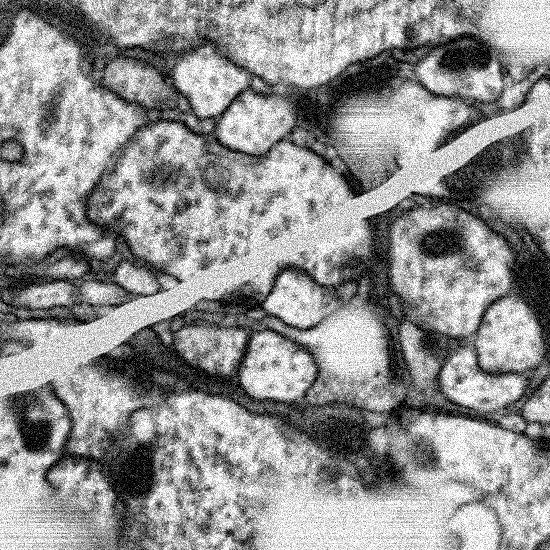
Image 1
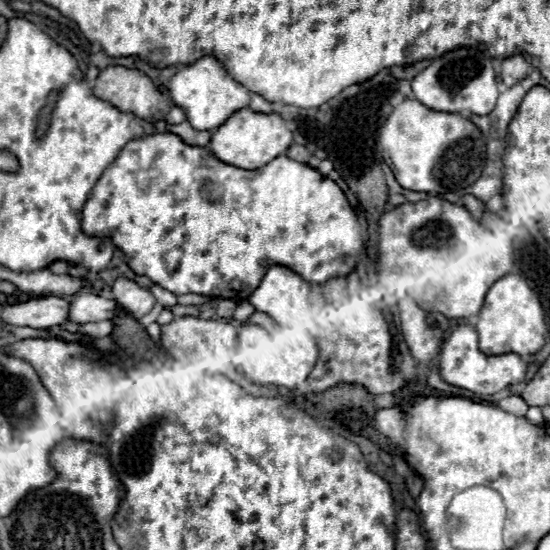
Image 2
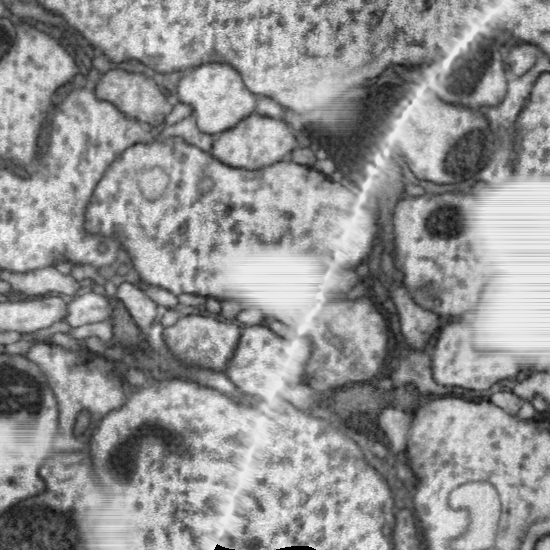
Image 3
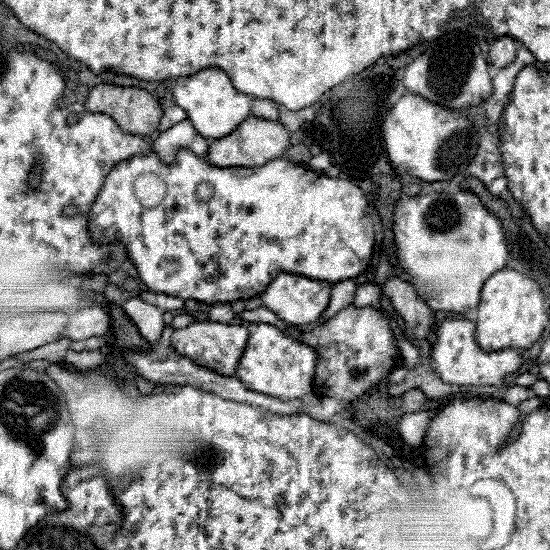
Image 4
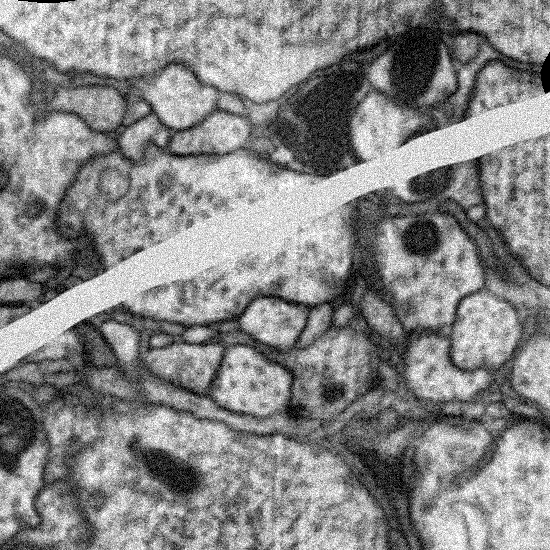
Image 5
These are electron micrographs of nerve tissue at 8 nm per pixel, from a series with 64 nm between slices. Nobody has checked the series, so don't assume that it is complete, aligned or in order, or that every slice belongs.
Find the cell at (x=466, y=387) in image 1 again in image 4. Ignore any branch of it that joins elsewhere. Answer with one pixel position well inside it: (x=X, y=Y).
(x=456, y=355)

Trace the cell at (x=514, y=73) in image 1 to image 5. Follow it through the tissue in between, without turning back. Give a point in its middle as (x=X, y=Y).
(x=465, y=45)

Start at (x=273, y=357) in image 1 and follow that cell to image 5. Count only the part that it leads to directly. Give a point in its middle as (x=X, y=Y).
(x=247, y=384)

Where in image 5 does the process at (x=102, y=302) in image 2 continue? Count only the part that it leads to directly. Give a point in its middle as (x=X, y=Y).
(x=54, y=346)

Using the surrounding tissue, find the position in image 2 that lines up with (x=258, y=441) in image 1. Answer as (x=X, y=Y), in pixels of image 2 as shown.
(x=260, y=424)

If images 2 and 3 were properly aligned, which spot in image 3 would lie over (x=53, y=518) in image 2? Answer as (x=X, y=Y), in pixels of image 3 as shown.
(x=42, y=528)

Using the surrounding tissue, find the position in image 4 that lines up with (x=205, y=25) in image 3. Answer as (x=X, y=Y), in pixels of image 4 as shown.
(x=191, y=31)

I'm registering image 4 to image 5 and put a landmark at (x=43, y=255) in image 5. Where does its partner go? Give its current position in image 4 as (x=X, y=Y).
(x=77, y=259)

